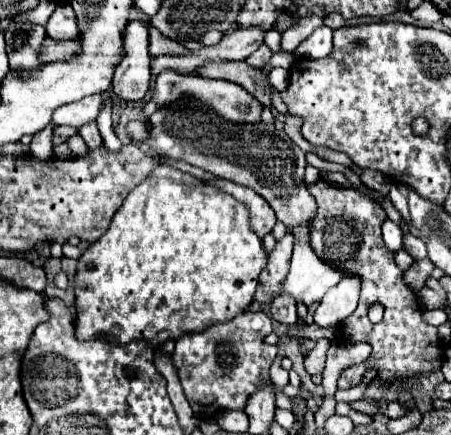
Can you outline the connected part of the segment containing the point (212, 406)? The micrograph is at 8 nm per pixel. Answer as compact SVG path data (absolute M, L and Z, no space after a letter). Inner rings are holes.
M242 312L230 322L214 322L202 332L192 332L180 336L176 340L176 348L172 354L172 360L178 368L178 376L186 394L186 400L190 402L194 414L198 416L210 416L220 410L244 410L246 398L262 384L262 378L270 378L268 370L278 354L276 346L264 344L264 338L272 332L272 320L266 312Z

